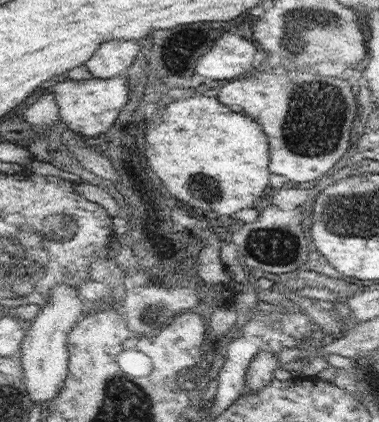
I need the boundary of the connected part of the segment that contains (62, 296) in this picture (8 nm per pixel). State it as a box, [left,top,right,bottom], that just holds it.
[19,284,82,404]

